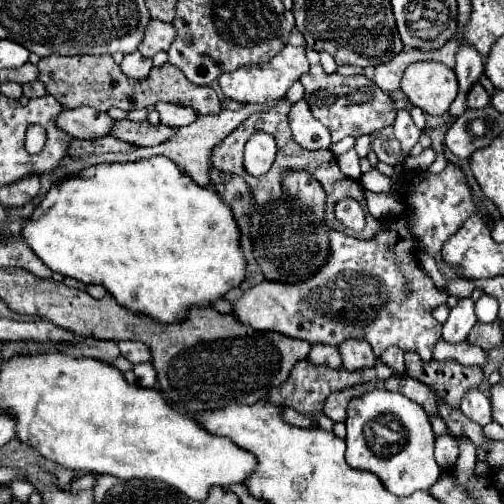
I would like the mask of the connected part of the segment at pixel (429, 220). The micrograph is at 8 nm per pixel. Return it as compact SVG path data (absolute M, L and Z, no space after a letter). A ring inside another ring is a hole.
M447 163L447 167L441 173L431 173L421 181L415 181L415 173L403 171L399 175L399 195L405 201L405 213L397 217L383 217L379 221L379 229L373 239L355 239L345 235L339 229L327 229L329 235L329 257L327 261L307 279L299 283L283 283L283 281L261 281L259 285L251 287L243 293L243 297L233 305L235 317L239 321L245 321L257 331L277 331L287 337L303 339L311 345L315 343L329 343L329 345L341 345L347 339L363 339L367 341L373 351L383 355L387 347L395 345L399 349L415 351L423 363L433 361L433 349L435 343L441 339L441 323L433 317L433 309L439 305L445 305L449 299L447 289L437 287L429 273L423 269L419 251L431 253L431 257L437 261L437 267L445 279L461 277L461 267L451 265L443 261L441 249L445 241L449 241L451 235L455 235L461 225L471 217L479 215L479 207L473 201L471 189L465 183L463 171Z

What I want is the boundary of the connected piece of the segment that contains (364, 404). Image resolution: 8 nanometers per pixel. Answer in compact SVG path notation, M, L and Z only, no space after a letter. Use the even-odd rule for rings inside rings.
M379 389L365 393L365 395L351 401L345 425L347 425L347 437L345 437L345 441L347 441L347 463L355 469L375 473L391 493L405 497L405 495L411 495L419 489L431 489L437 483L437 479L441 477L441 469L433 457L435 435L433 435L429 417L421 409L421 405L407 399L405 395L393 393L393 391L379 391ZM381 415L393 415L393 419L401 423L403 433L405 433L405 445L393 455L373 453L373 449L367 445L367 439L363 433L367 423L379 421Z

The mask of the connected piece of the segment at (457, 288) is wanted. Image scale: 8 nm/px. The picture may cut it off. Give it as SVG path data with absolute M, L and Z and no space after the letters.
M457 279L457 281L449 281L449 291L451 291L451 295L457 295L457 297L467 297L465 293L471 293L471 291L473 291L473 285L469 285L467 281Z

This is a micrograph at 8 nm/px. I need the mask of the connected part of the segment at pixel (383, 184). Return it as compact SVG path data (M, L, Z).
M371 169L371 171L363 173L361 175L361 183L363 183L365 189L369 189L373 193L383 193L383 191L387 193L387 191L391 191L391 179L381 175L377 169Z

